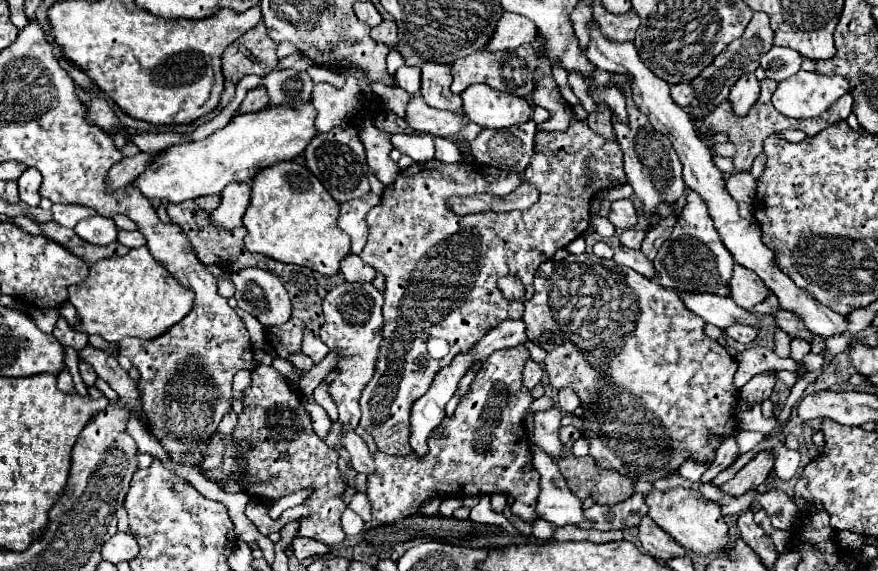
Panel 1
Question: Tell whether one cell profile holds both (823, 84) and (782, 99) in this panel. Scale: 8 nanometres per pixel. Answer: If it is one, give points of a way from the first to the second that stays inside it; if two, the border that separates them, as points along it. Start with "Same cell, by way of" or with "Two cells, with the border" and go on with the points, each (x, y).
Same cell, by way of (806, 90)

